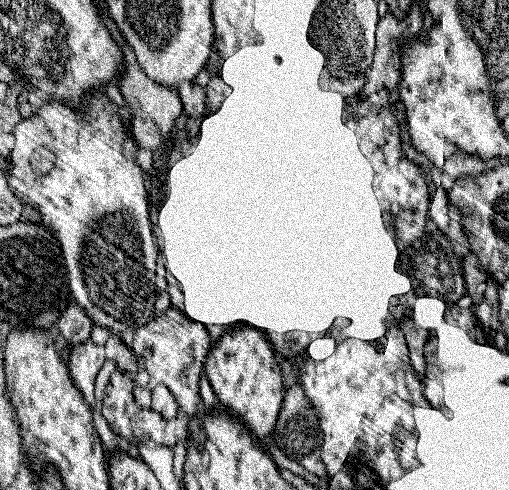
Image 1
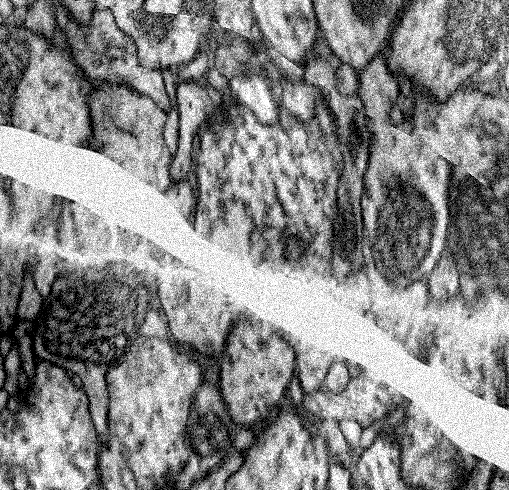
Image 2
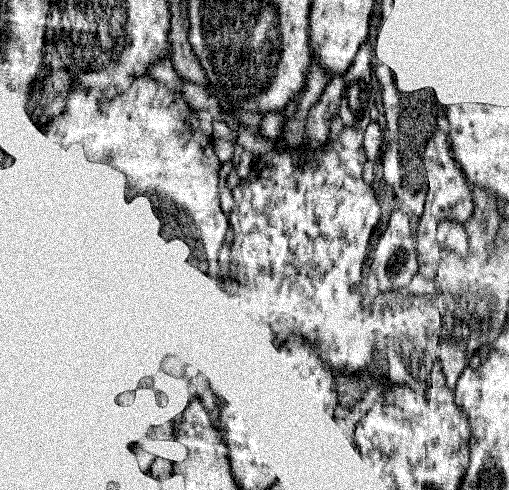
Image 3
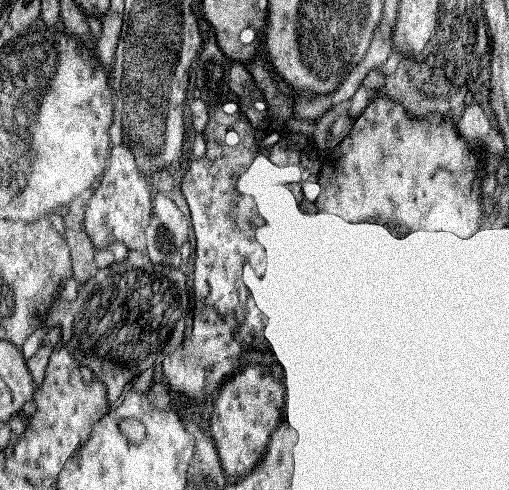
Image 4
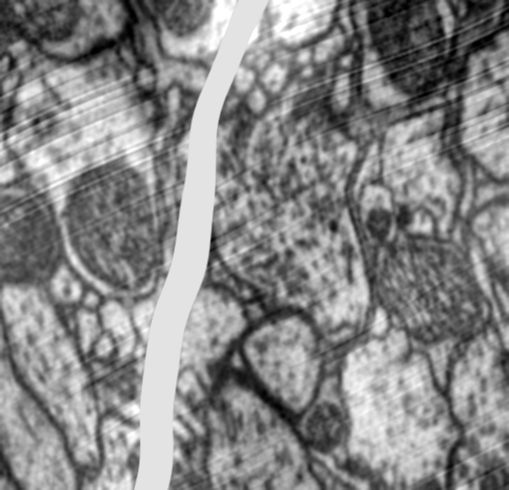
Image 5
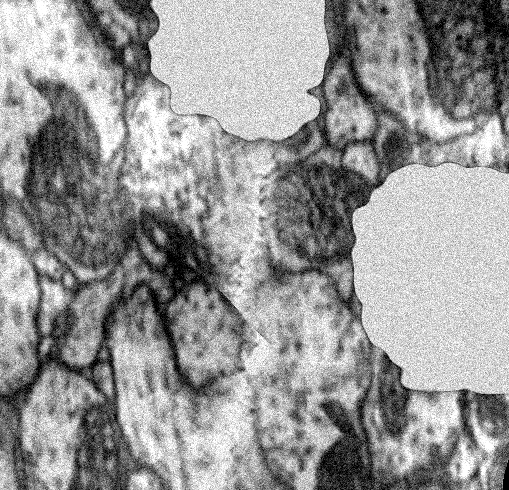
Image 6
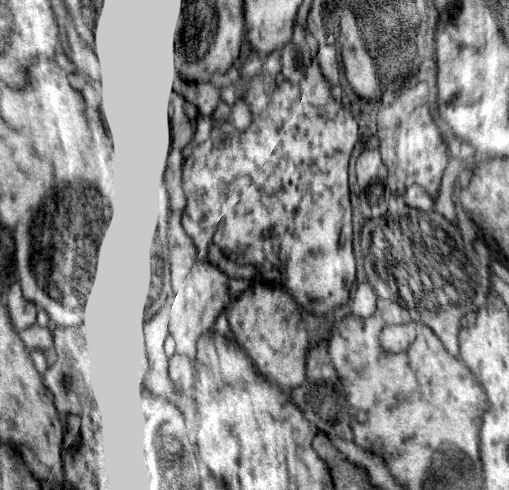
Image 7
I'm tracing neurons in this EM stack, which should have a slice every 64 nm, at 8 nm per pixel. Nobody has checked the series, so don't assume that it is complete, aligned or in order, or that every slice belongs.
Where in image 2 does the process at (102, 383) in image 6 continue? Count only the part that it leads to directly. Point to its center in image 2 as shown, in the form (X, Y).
(337, 376)

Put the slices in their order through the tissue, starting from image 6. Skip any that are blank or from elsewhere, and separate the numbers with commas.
6, 3, 4, 7, 5, 1, 2

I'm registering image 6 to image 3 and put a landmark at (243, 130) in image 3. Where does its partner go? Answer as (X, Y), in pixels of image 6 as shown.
(138, 30)

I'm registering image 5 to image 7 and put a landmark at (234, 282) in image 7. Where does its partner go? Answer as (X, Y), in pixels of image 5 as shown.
(250, 308)

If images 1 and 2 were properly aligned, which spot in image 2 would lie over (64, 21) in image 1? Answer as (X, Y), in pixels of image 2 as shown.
(446, 4)

